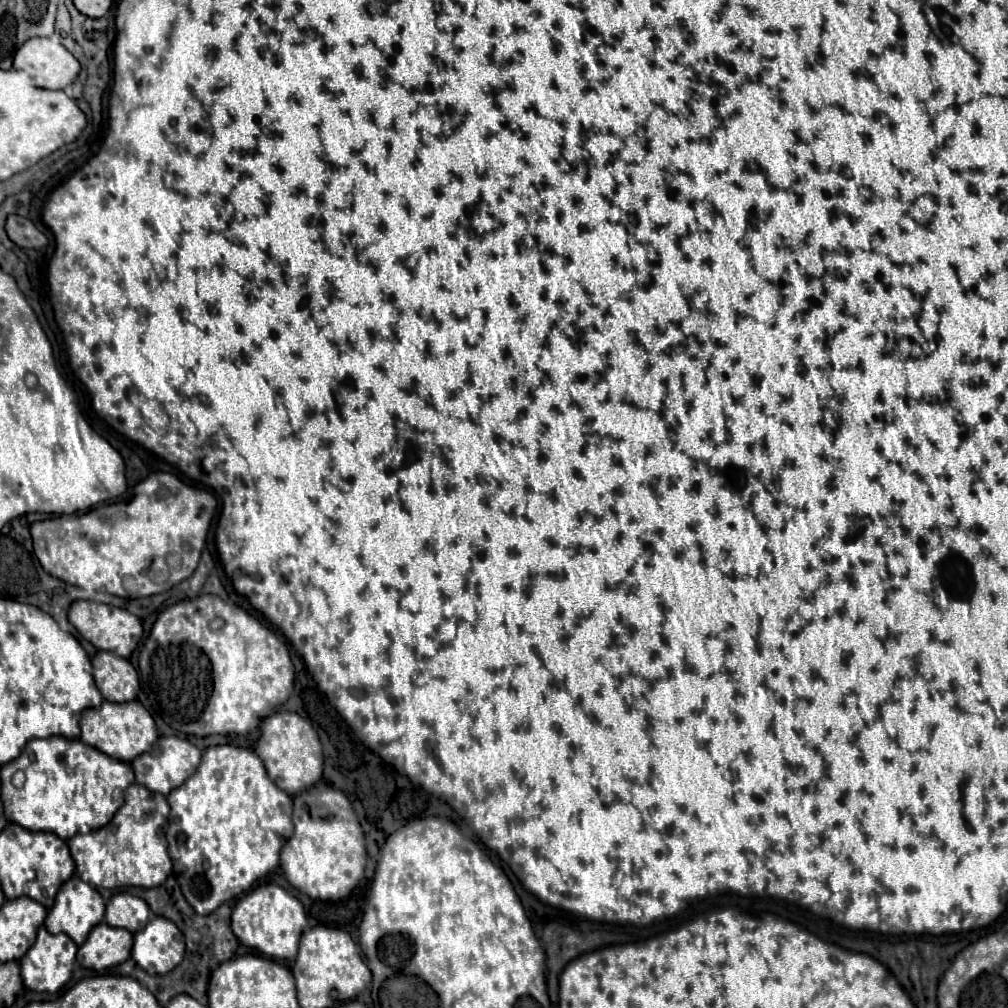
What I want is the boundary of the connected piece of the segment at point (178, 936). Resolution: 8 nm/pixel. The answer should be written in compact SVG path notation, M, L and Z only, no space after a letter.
M163 916L151 918L143 930L133 934L131 958L149 974L165 974L173 970L181 962L183 952L183 934Z

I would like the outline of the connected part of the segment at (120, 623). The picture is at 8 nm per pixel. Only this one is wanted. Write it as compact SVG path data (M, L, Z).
M75 600L71 606L69 606L69 622L77 628L77 632L89 640L95 648L99 650L109 650L109 652L115 652L117 656L123 656L123 658L129 658L133 648L137 646L141 634L143 634L143 628L141 628L141 622L137 616L133 616L131 612L123 610L123 608L117 608L117 606L107 606L103 602L89 602L89 600Z

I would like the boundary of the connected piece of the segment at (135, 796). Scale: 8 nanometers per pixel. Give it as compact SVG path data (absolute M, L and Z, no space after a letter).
M131 784L127 788L125 804L117 810L117 814L107 826L93 830L89 834L75 834L67 840L79 878L97 888L153 888L163 884L171 874L171 858L167 854L165 840L167 814L169 804L163 794L149 792L139 784Z

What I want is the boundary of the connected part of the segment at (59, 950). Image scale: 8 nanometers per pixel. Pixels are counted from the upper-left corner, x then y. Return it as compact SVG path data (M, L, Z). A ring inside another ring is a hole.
M45 926L39 928L35 944L25 952L21 958L21 972L25 966L25 986L35 992L57 992L63 988L63 984L71 978L73 964L75 964L77 944L67 934L51 934Z

